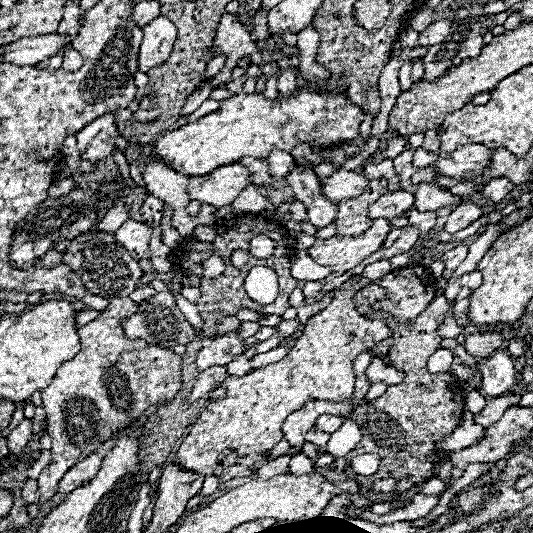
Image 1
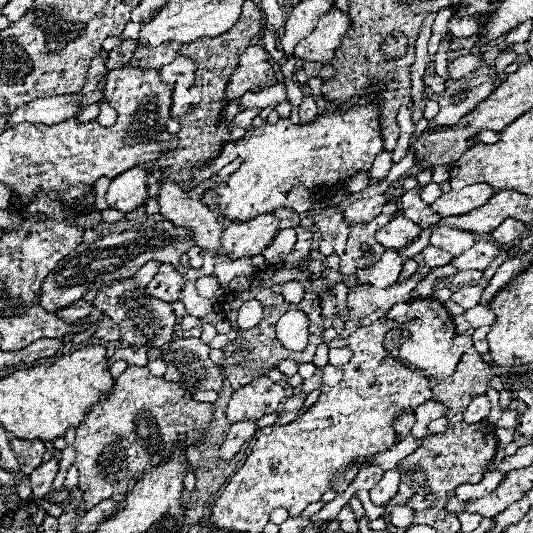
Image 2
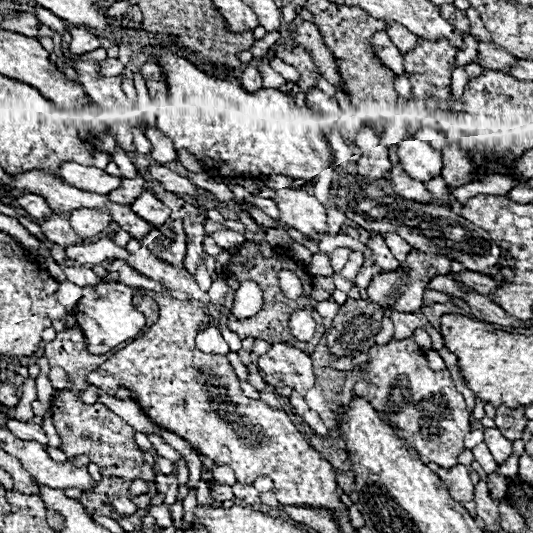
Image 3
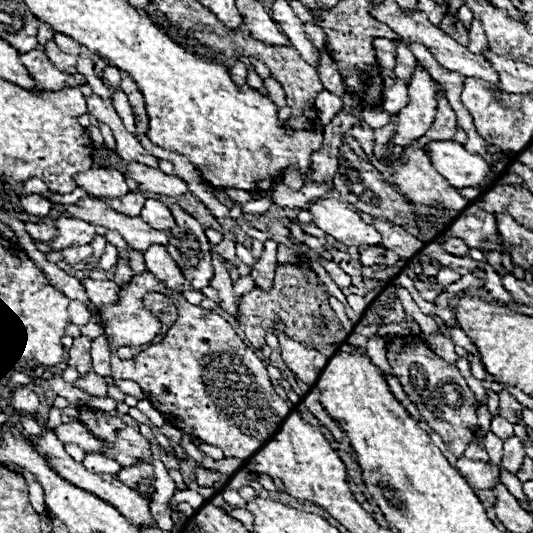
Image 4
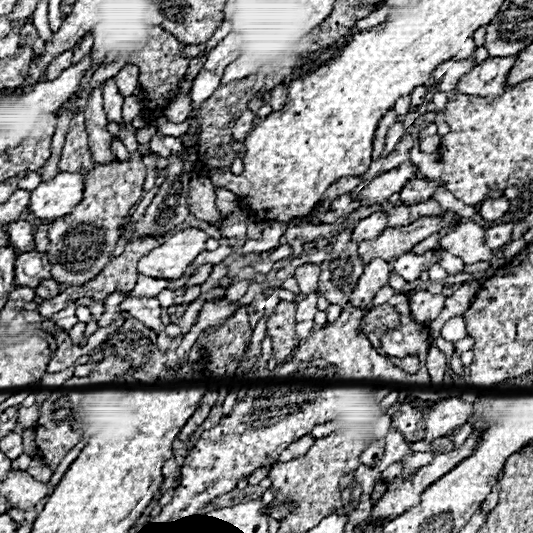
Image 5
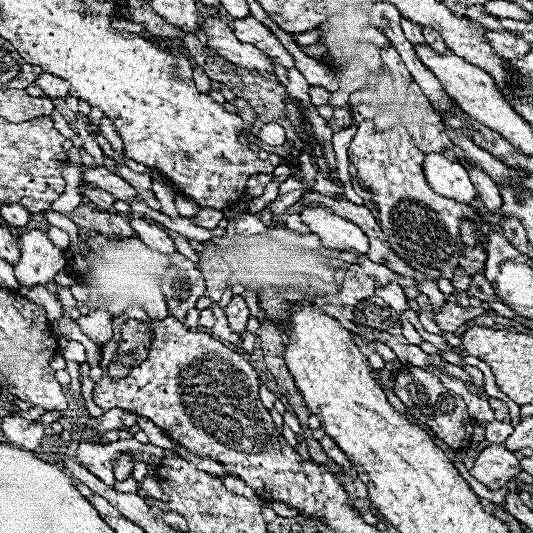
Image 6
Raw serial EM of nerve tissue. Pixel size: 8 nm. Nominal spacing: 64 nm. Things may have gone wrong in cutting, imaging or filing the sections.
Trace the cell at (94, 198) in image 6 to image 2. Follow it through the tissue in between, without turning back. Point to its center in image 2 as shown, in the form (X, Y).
(461, 203)

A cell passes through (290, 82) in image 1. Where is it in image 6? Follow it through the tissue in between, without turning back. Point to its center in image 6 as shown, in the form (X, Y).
(202, 83)

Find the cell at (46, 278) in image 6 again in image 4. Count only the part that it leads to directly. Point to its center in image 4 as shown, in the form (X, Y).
(72, 231)

